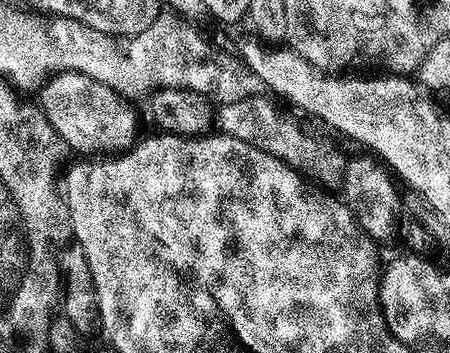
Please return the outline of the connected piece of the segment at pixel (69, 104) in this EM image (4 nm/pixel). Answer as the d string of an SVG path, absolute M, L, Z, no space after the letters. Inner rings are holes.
M73 71L57 72L46 79L39 88L38 106L46 117L49 125L58 133L61 142L78 152L84 157L94 157L97 155L113 155L127 150L135 142L136 133L134 128L138 125L138 119L132 108L128 107L119 92L110 90L108 86L101 82L94 81L93 78Z

